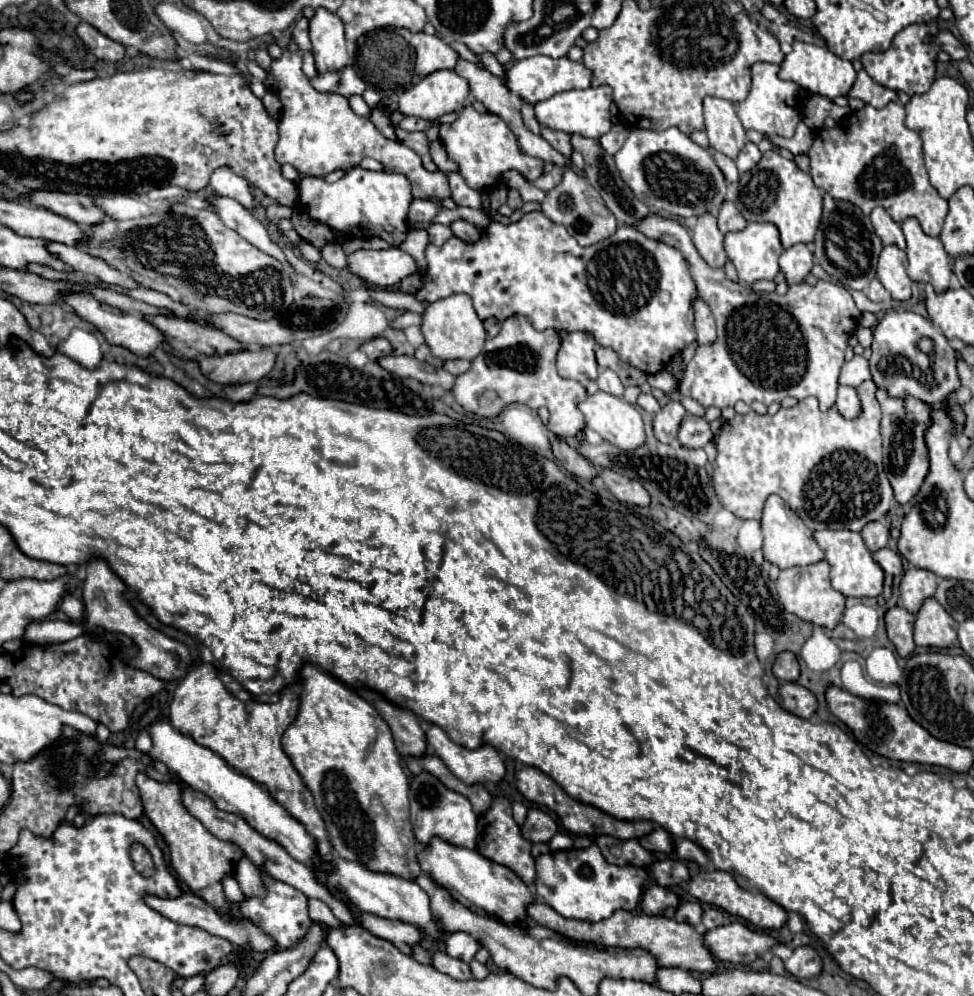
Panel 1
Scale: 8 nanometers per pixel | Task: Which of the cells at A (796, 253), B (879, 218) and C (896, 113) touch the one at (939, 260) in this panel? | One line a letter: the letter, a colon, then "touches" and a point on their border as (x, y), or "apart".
A: apart
B: touches (903, 236)
C: touches (920, 225)

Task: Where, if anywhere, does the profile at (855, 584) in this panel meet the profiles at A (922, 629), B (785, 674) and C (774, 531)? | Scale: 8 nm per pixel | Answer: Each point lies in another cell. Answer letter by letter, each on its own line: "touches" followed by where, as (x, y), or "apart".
A: apart
B: apart
C: touches (818, 545)

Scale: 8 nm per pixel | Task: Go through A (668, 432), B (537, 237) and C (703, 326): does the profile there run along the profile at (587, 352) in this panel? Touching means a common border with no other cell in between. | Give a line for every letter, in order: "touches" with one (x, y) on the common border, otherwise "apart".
A: apart
B: touches (585, 332)
C: apart

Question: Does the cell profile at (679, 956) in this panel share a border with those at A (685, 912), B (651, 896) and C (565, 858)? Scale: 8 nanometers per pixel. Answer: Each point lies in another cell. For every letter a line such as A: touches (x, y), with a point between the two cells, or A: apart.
A: touches (687, 923)
B: touches (657, 916)
C: touches (581, 920)

